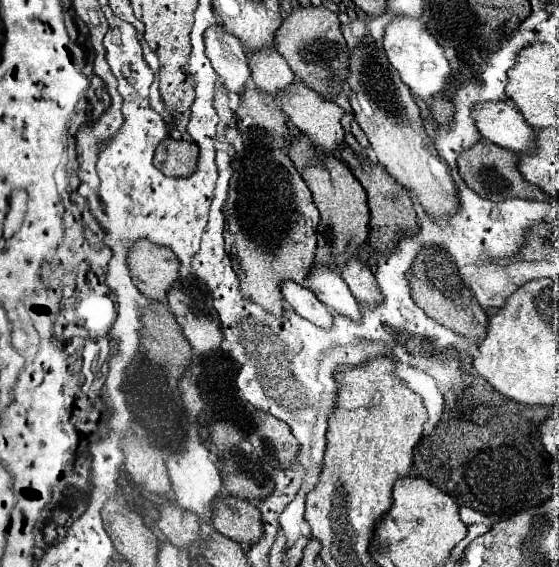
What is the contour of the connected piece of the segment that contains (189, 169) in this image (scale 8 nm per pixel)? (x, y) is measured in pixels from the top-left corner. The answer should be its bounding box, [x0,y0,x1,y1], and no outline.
[154,137,200,177]

